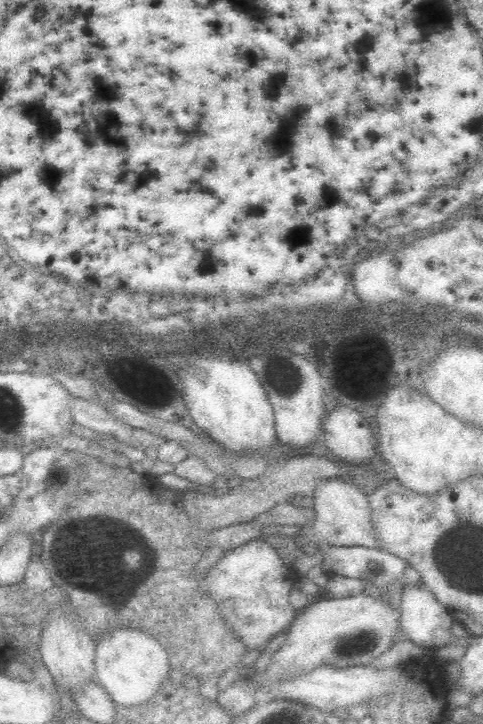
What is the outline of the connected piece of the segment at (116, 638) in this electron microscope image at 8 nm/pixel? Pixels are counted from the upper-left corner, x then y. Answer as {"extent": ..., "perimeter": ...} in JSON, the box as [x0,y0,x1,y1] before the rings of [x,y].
{"extent":[94,628,170,706],"perimeter":[[[118,628],[110,636],[102,636],[96,646],[96,674],[94,680],[102,684],[114,702],[120,706],[138,706],[152,698],[156,690],[164,684],[170,672],[168,652],[162,648],[154,636],[138,628]]]}

